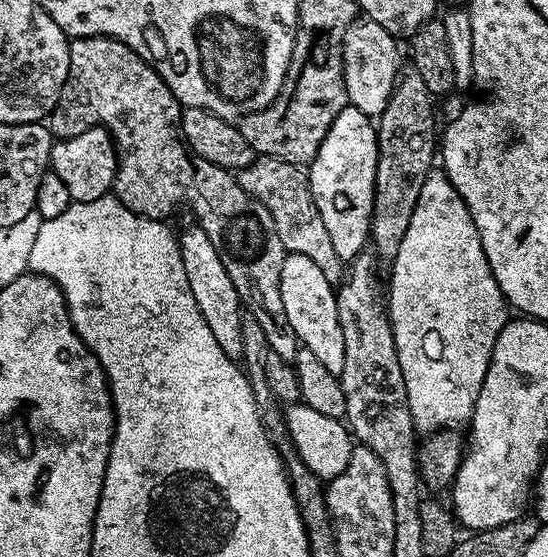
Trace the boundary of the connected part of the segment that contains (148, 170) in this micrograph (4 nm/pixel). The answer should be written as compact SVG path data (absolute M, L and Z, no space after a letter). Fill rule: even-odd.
M77 37L69 44L68 50L70 67L66 83L62 87L56 108L46 121L53 138L82 135L82 131L91 126L103 125L116 144L116 178L112 184L115 197L130 211L155 221L167 218L168 205L185 201L196 216L193 217L195 224L200 225L206 235L210 235L214 251L222 255L222 263L230 279L234 279L234 287L238 287L238 295L245 310L254 315L266 335L268 348L278 351L282 359L295 362L298 342L294 327L290 327L290 319L286 319L286 307L282 307L280 286L286 250L282 239L278 239L278 231L270 211L266 211L266 207L258 203L258 199L242 191L239 180L229 170L214 163L206 163L206 159L196 157L184 144L178 128L182 106L170 87L166 87L156 70L140 54L113 37Z

